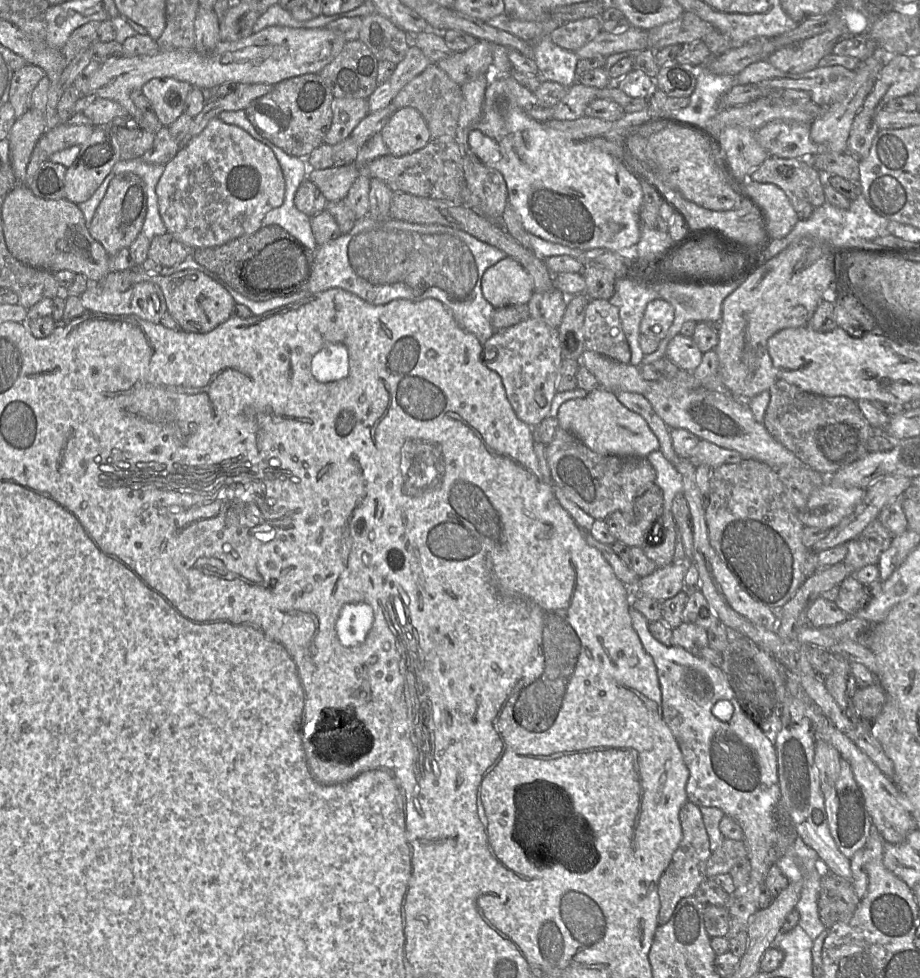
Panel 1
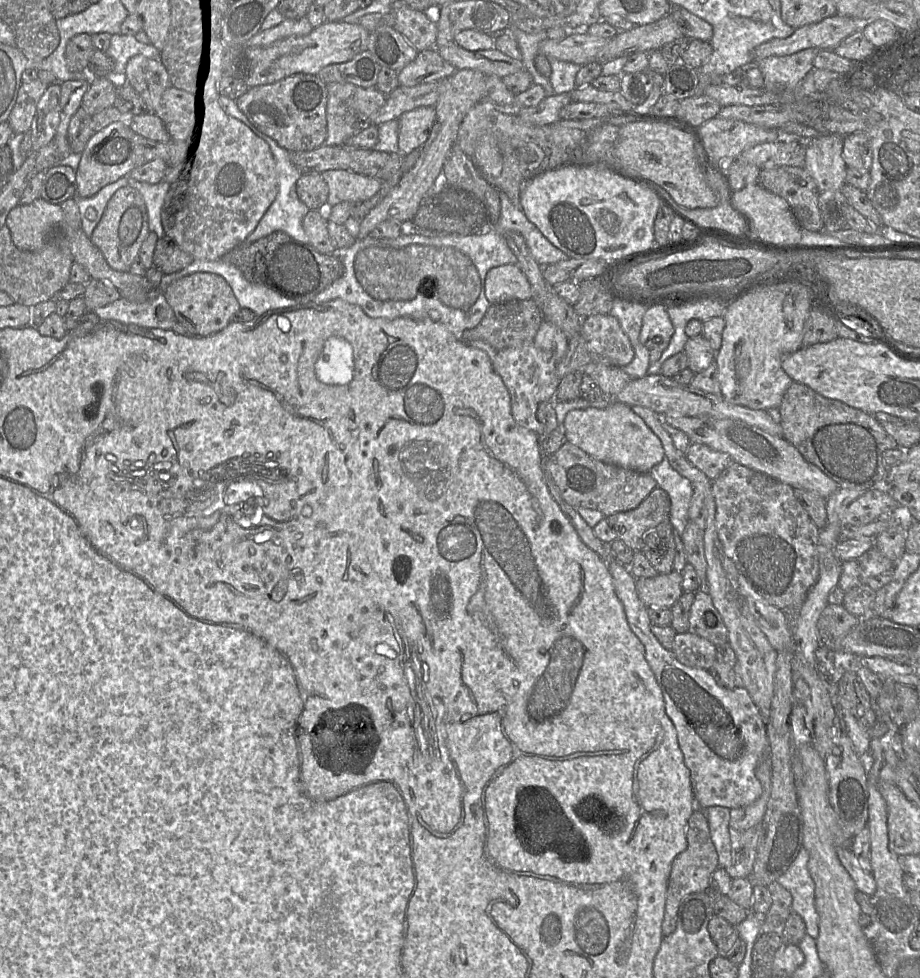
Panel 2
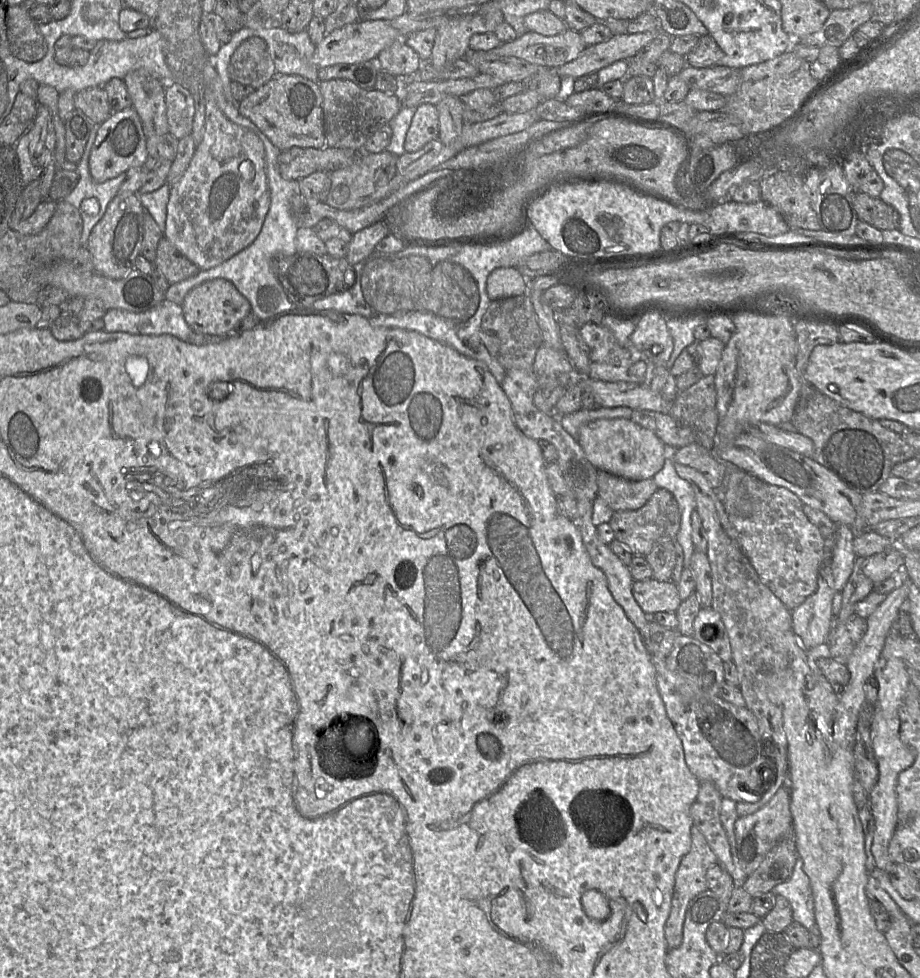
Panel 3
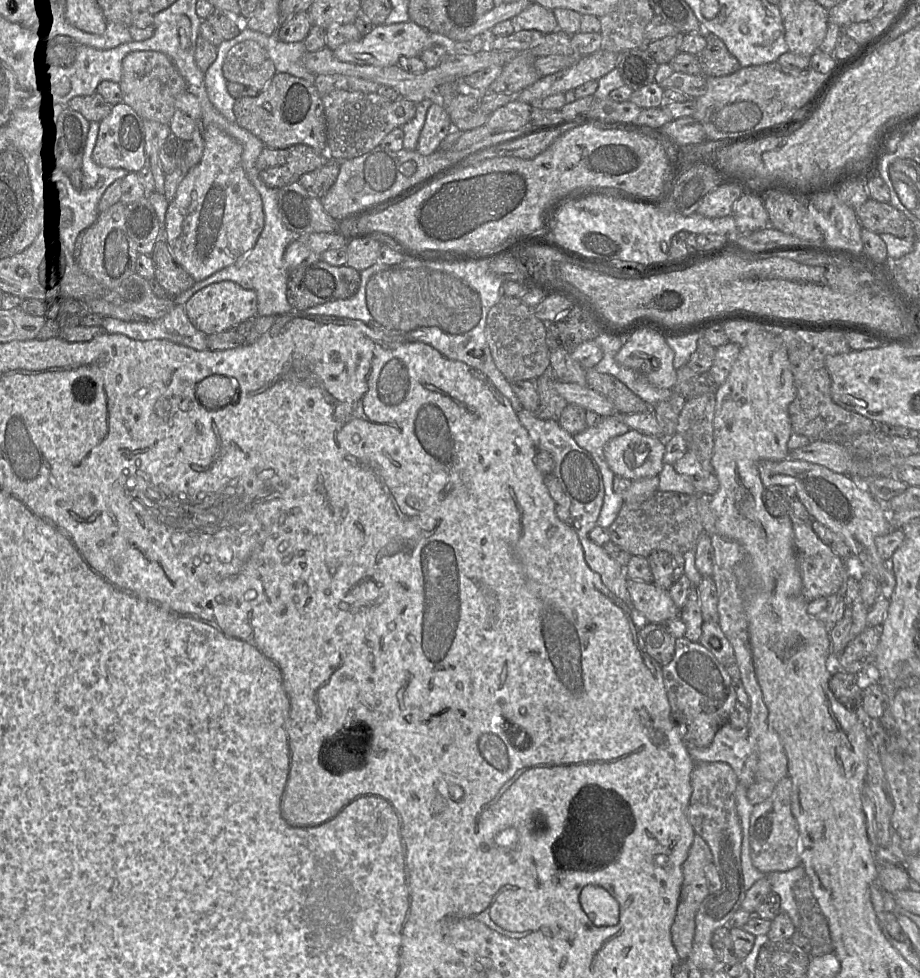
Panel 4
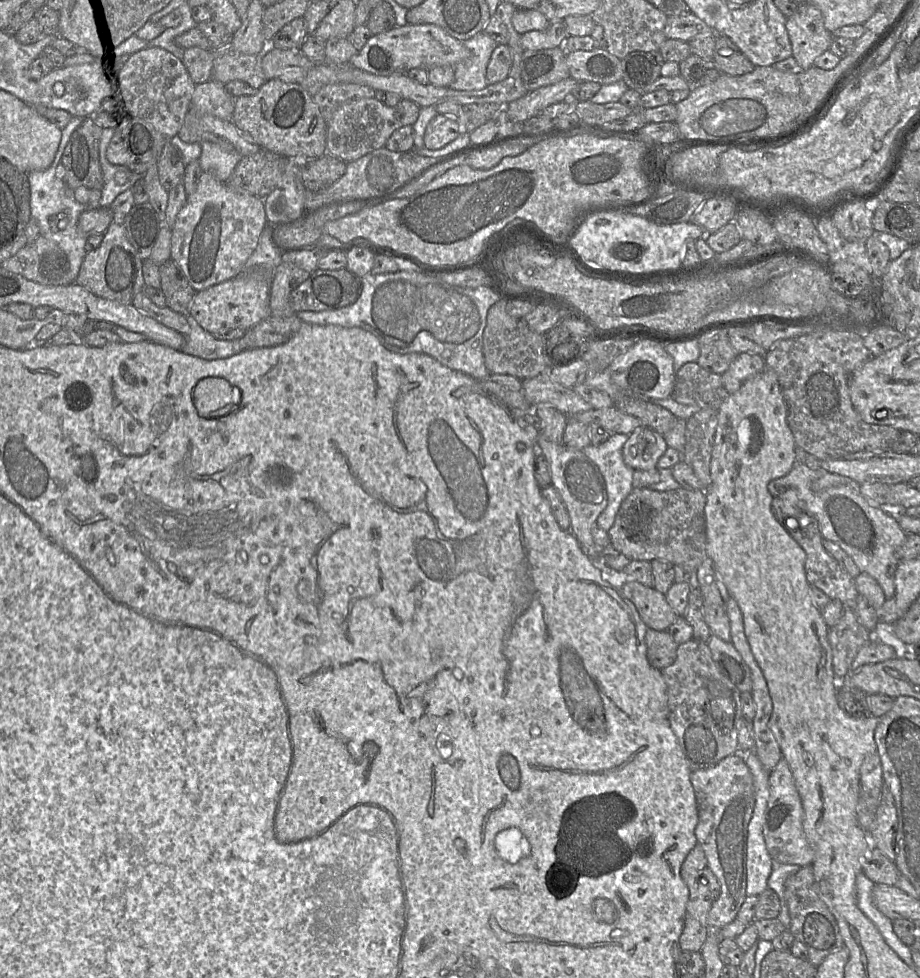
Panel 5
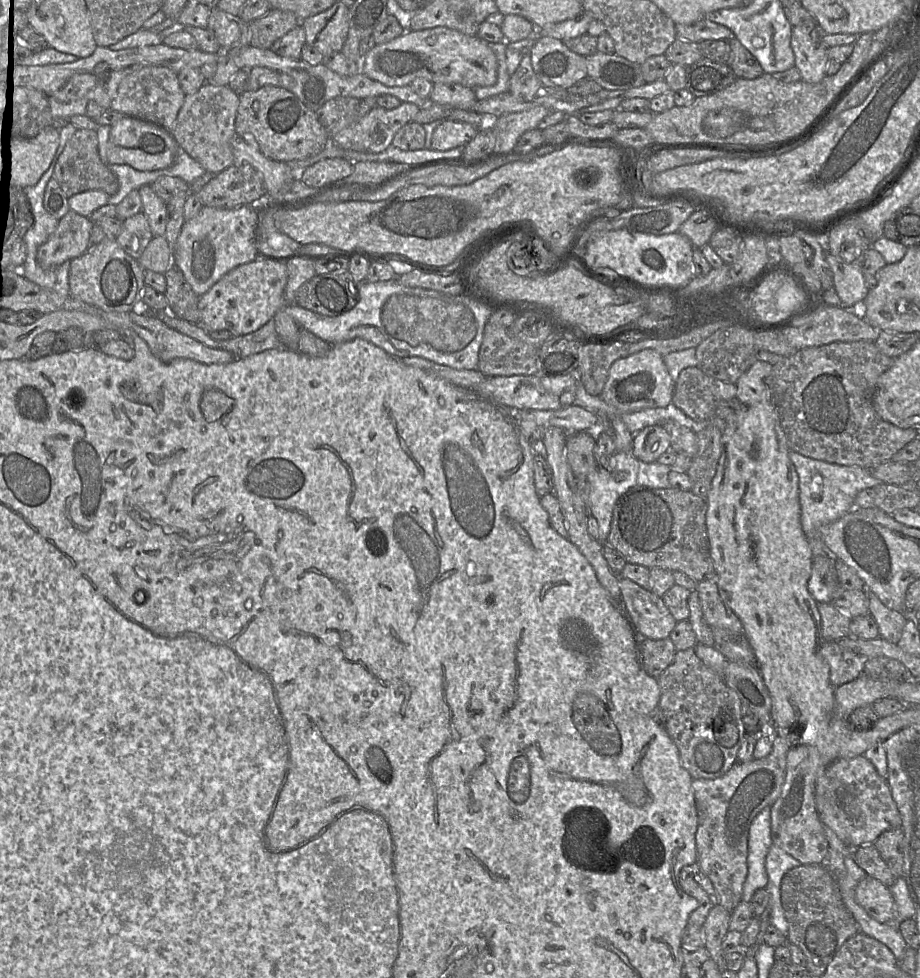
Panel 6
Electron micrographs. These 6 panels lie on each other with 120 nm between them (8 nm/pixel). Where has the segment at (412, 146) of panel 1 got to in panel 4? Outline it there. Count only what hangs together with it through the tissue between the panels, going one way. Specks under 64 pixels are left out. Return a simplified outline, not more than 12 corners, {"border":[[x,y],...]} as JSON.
{"border":[[446,108],[427,111],[415,151],[434,153],[451,130]]}

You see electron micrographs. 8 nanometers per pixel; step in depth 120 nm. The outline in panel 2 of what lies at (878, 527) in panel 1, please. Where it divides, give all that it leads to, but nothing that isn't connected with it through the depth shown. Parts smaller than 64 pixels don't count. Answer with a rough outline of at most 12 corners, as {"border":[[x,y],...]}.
{"border":[[873,546],[842,563],[838,587],[845,593],[889,571],[893,562]]}

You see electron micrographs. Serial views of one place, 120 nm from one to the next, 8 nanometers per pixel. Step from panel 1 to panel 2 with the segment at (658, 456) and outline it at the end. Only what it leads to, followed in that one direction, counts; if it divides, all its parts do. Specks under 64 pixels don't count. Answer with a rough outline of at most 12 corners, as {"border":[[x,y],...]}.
{"border":[[666,456],[649,473],[671,502],[670,523],[681,536],[690,521],[692,483]]}

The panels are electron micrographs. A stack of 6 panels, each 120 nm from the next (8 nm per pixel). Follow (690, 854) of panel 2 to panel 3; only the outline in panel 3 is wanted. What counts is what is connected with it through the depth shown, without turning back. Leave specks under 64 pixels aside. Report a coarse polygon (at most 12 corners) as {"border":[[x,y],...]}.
{"border":[[696,825],[675,874],[664,927],[669,949],[681,945],[687,907],[708,889],[718,859]]}

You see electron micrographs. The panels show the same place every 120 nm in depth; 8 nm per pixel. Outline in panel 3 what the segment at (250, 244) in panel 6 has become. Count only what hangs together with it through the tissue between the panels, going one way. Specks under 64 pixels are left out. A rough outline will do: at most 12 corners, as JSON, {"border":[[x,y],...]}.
{"border":[[204,87],[201,143],[163,236],[199,270],[270,208],[264,145]]}

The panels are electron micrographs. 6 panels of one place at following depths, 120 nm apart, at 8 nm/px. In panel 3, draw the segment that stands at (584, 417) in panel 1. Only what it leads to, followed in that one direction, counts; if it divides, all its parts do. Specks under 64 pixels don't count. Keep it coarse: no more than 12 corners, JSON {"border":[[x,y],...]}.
{"border":[[597,419],[577,438],[615,476],[653,478],[672,451],[631,419]]}

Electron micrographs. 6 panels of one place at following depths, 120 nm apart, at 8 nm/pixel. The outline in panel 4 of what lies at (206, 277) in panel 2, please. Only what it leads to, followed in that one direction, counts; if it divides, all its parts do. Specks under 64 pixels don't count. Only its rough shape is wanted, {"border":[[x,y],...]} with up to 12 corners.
{"border":[[215,282],[184,304],[205,335],[257,316],[257,294]]}

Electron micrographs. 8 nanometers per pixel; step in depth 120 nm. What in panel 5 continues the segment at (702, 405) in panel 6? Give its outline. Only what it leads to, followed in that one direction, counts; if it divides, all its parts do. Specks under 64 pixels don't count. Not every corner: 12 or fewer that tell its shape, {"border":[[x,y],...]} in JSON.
{"border":[[696,362],[681,366],[671,397],[698,406],[702,394],[722,387],[722,377]]}

